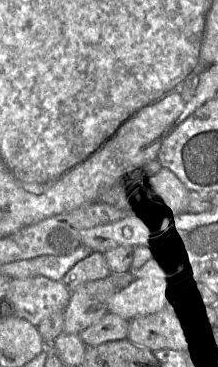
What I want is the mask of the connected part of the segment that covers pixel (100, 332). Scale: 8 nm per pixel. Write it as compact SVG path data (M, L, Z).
M107 313L99 321L81 331L78 335L87 347L109 341L127 339L129 320L117 314Z

